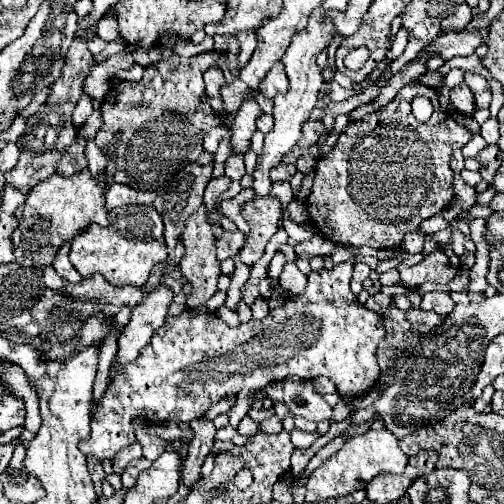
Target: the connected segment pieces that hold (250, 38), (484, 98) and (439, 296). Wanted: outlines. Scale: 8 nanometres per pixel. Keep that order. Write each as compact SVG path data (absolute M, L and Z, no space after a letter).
M240 32L238 40L240 40L240 52L238 52L238 62L240 64L238 64L238 68L242 68L242 66L248 64L252 52L256 50L258 40L256 40L256 34L254 32Z
M466 72L464 82L470 86L470 90L474 94L476 108L488 108L490 100L492 100L492 90L490 90L486 78L480 74L474 74L474 72Z
M428 292L428 294L422 296L420 308L422 310L434 310L436 314L446 316L448 312L452 312L454 302L452 302L452 298L450 298L448 292Z

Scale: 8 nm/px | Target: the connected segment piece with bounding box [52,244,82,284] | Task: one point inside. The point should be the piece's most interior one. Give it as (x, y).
(62, 265)

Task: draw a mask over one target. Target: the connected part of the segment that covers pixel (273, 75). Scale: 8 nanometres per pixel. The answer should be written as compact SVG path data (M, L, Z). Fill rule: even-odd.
M278 62L270 68L270 72L264 76L264 80L260 82L260 92L266 98L274 98L276 94L284 94L288 92L288 78L284 72L284 66Z

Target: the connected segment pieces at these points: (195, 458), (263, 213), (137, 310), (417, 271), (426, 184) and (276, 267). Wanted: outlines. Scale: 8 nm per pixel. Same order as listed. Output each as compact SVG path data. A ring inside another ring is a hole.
M204 416L192 420L190 428L194 432L194 438L188 444L188 454L186 454L184 470L182 470L182 482L186 486L192 486L200 480L200 468L214 444L214 434L216 434L212 420L208 420Z
M260 198L250 200L242 208L242 216L250 226L250 234L240 250L240 258L244 264L252 266L256 260L262 258L264 246L276 234L282 218L282 204L278 198Z
M160 286L156 292L148 294L138 306L132 308L130 322L124 326L124 332L118 338L118 352L116 352L110 376L114 376L118 364L136 360L144 344L148 344L152 334L164 324L172 298L174 298L174 292L166 286Z
M450 244L440 246L436 252L430 252L420 264L404 268L400 278L404 284L420 286L424 282L450 282L460 268L460 258L454 254Z
M418 82L404 86L396 94L396 98L386 104L386 108L364 116L364 120L350 124L340 134L334 150L324 160L318 162L312 192L306 200L310 220L316 224L320 236L328 238L334 244L356 246L356 248L366 244L376 250L398 248L408 232L418 230L426 218L442 212L452 202L454 172L450 168L450 158L452 158L452 152L456 148L466 146L470 138L472 138L472 132L468 128L460 126L452 116L442 112L436 90L422 86ZM416 94L428 96L434 106L434 114L428 122L418 122L412 116L410 102Z
M277 252L268 266L268 278L278 284L280 274L286 264L286 258L281 252Z

